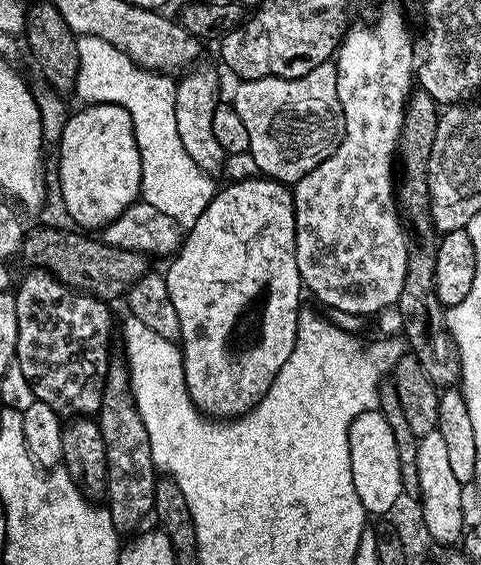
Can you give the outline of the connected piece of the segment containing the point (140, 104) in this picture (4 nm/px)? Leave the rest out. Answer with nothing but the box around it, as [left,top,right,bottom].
[76,36,191,227]

